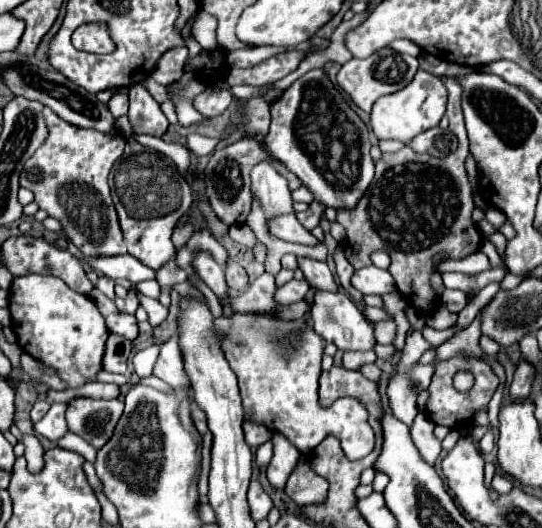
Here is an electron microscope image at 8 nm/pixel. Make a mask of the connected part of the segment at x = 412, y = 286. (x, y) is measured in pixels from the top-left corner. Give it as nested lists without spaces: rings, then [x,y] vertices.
[[[446,78],[444,84],[448,90],[446,116],[450,118],[450,130],[456,130],[458,150],[444,158],[424,156],[408,146],[394,154],[382,154],[376,162],[376,176],[356,208],[338,212],[338,222],[346,228],[344,252],[348,262],[354,268],[364,268],[370,264],[374,250],[386,250],[392,258],[388,270],[396,288],[406,302],[412,302],[422,312],[430,312],[436,304],[436,294],[430,288],[430,274],[436,270],[432,256],[444,252],[448,258],[466,258],[482,242],[482,234],[472,222],[472,188],[464,170],[468,136],[460,108],[462,88],[454,78]]]

